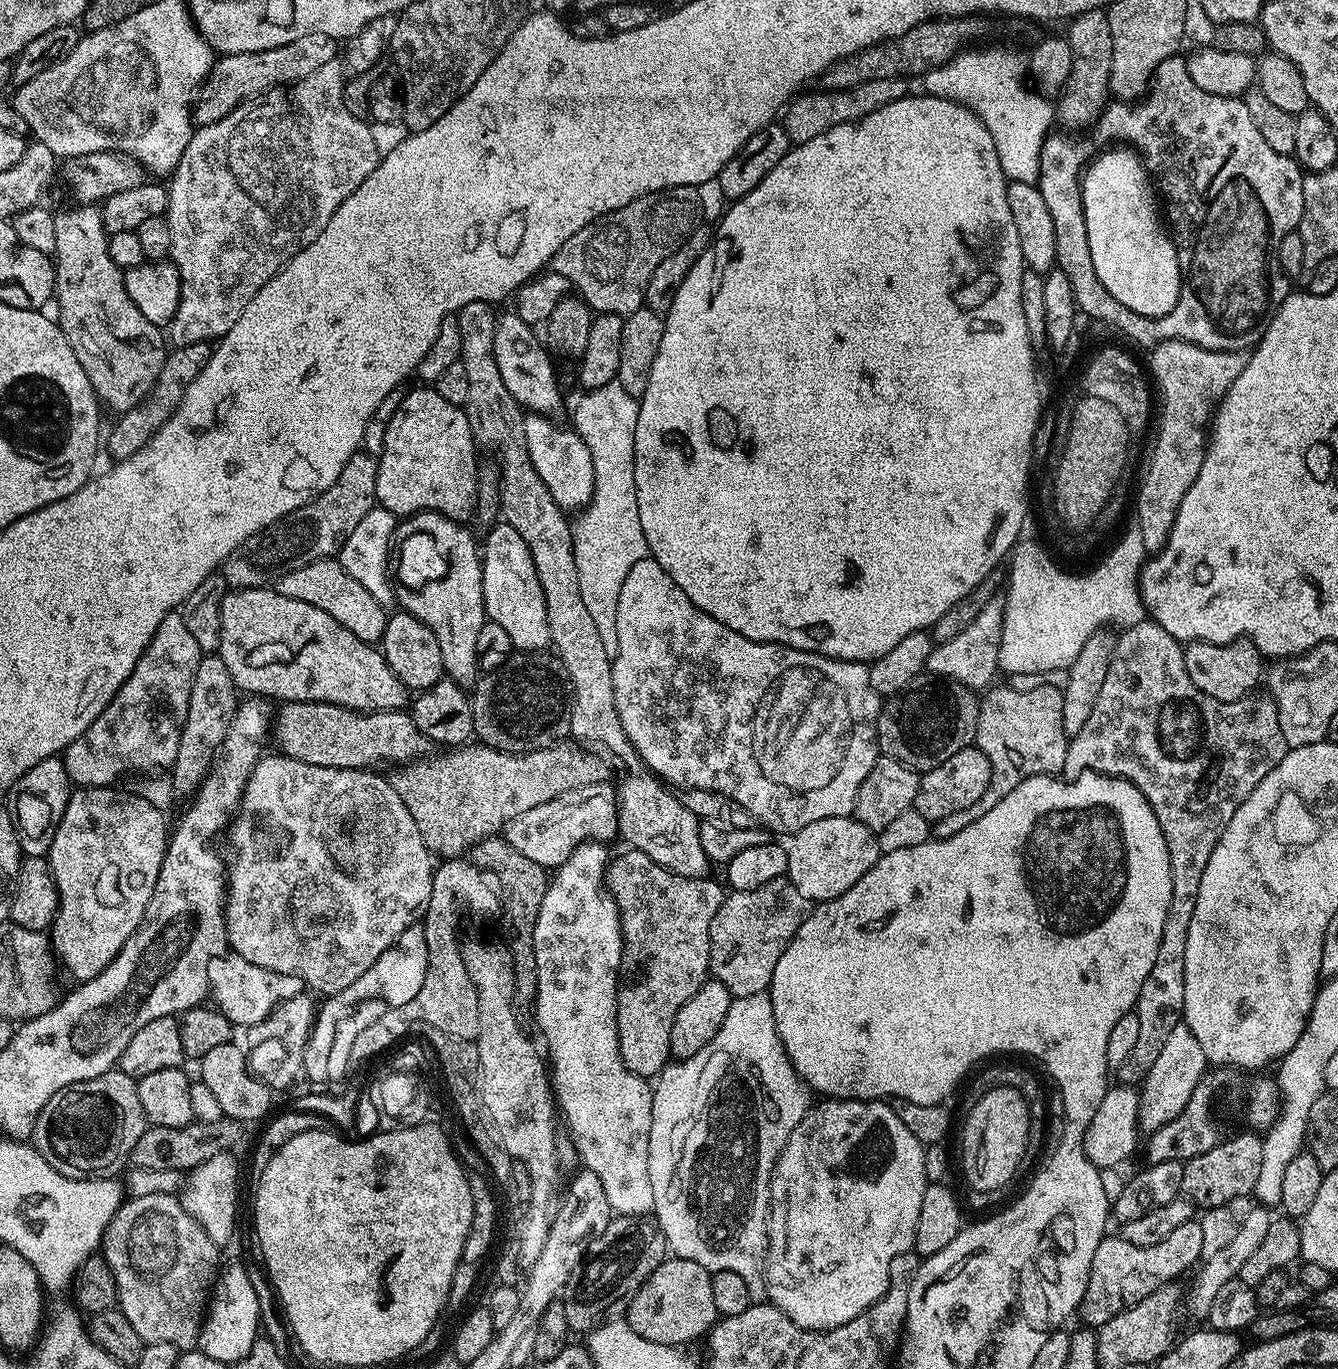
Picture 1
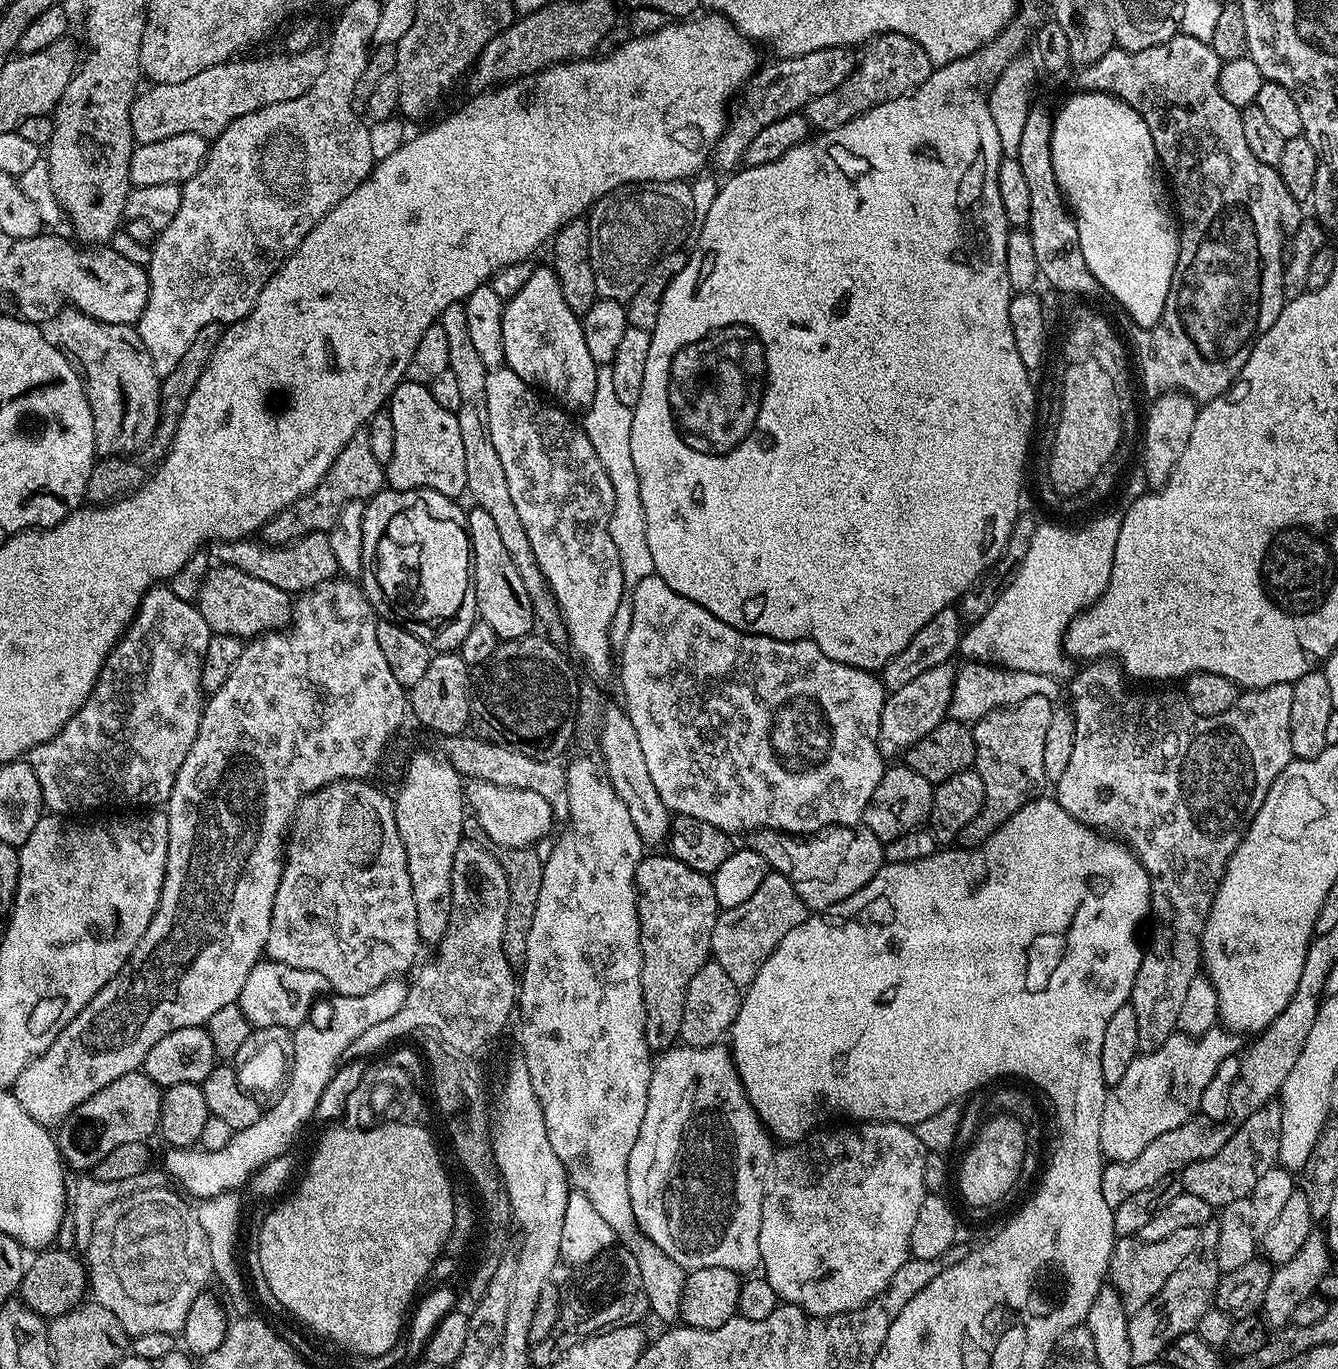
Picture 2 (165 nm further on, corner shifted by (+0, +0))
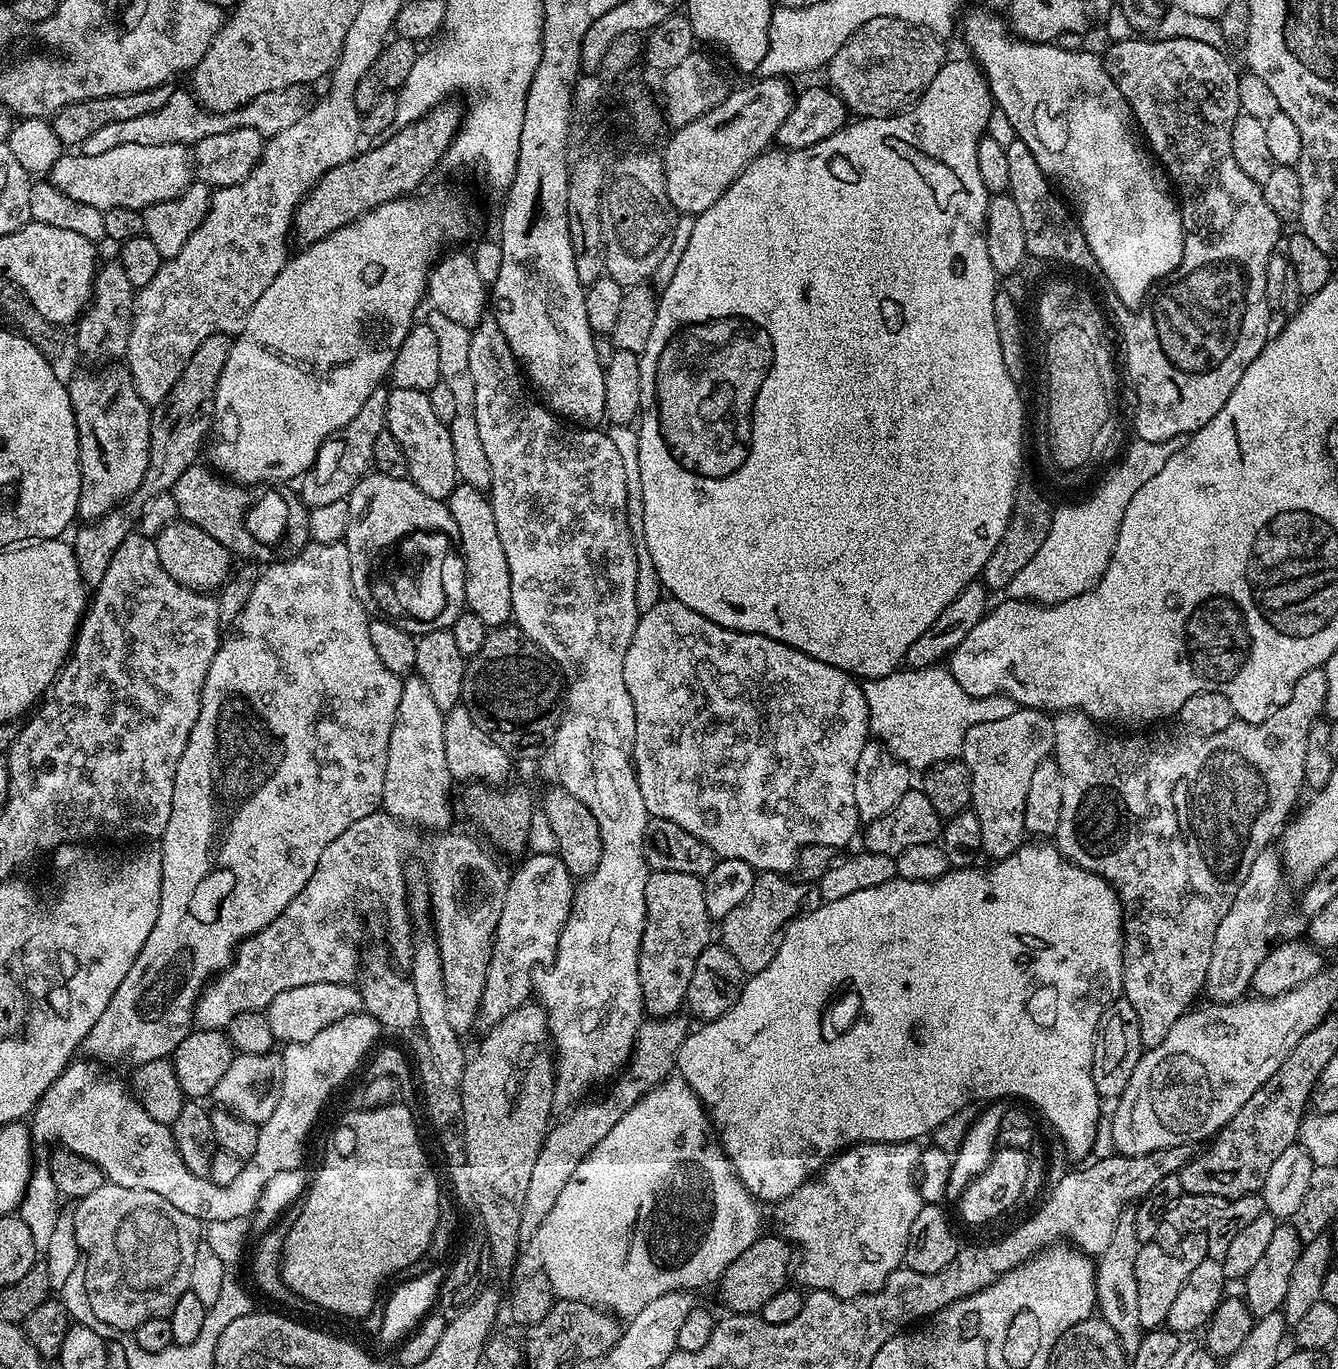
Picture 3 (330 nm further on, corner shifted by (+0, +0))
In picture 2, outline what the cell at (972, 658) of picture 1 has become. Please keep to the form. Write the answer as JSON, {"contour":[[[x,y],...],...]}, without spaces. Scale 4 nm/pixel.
{"contour":[[[951,663],[934,666],[934,670],[926,670],[926,674],[918,674],[914,682],[902,686],[902,690],[888,692],[884,697],[878,738],[876,745],[880,747],[880,755],[884,758],[899,757],[918,743],[930,730],[943,724],[952,706],[952,692],[956,688],[956,668]]]}

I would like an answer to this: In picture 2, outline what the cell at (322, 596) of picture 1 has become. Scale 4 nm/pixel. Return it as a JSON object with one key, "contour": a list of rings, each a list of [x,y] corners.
{"contour":[[[315,532],[303,536],[295,544],[287,546],[265,546],[259,539],[245,538],[222,540],[215,548],[217,556],[215,559],[219,563],[234,566],[250,574],[250,578],[262,578],[262,582],[270,582],[270,586],[278,586],[278,590],[289,594],[299,594],[322,583],[323,580],[331,580],[338,572],[328,532]]]}

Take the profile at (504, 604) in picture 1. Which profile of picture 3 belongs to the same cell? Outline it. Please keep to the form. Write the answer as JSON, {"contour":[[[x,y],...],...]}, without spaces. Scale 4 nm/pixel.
{"contour":[[[460,482],[448,495],[446,503],[454,518],[454,526],[458,526],[460,554],[464,557],[464,603],[467,611],[478,614],[490,630],[507,625],[512,620],[510,566],[506,566],[506,550],[502,550],[502,538],[498,538],[491,499],[481,489]]]}

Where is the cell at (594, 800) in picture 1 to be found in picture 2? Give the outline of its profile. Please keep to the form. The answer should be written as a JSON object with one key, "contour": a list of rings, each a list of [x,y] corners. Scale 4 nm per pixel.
{"contour":[[[469,779],[466,784],[466,804],[496,848],[531,848],[539,845],[539,840],[554,825],[550,802],[546,802],[542,794],[534,794],[534,790],[494,786],[490,782]]]}

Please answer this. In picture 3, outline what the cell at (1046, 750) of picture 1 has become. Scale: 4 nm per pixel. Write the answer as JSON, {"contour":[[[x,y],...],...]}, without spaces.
{"contour":[[[1017,707],[1014,714],[998,718],[998,722],[978,722],[966,730],[962,759],[970,770],[972,783],[971,811],[976,813],[982,829],[980,851],[989,861],[1010,858],[1026,842],[1024,811],[1026,794],[1030,794],[1030,778],[1038,762],[1053,755],[1053,717],[1038,708]]]}

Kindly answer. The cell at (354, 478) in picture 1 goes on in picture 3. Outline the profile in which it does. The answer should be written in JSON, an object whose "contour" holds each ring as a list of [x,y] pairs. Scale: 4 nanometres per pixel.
{"contour":[[[387,387],[376,388],[374,394],[370,394],[370,398],[366,398],[366,402],[362,402],[358,414],[354,414],[354,418],[350,422],[346,422],[346,426],[342,426],[333,436],[324,439],[312,467],[299,477],[299,503],[313,509],[318,506],[326,506],[329,502],[347,500],[356,483],[373,471],[374,442],[378,439],[378,434],[386,431],[388,394]]]}

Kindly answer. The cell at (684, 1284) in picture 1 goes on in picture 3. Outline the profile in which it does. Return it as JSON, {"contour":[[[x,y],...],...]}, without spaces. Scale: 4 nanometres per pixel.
{"contour":[[[762,1234],[743,1254],[738,1254],[734,1262],[730,1262],[730,1266],[718,1281],[720,1296],[728,1303],[727,1311],[732,1314],[759,1313],[760,1308],[766,1306],[766,1302],[770,1302],[770,1298],[774,1298],[774,1294],[778,1294],[778,1290],[782,1290],[789,1283],[793,1264],[793,1245],[779,1234]]]}

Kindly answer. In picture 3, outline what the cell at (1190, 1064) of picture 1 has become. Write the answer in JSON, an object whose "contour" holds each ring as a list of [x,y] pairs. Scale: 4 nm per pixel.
{"contour":[[[1275,847],[1263,848],[1246,874],[1246,882],[1238,886],[1238,895],[1230,902],[1226,918],[1218,922],[1218,934],[1214,934],[1214,950],[1210,954],[1210,970],[1206,970],[1204,992],[1214,1004],[1234,1004],[1251,989],[1254,970],[1266,958],[1270,947],[1268,939],[1276,928],[1276,911],[1284,900],[1284,875],[1286,869]]]}

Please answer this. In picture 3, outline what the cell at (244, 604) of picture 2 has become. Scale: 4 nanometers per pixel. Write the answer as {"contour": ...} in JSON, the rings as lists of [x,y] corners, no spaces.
{"contour":[[[177,518],[171,521],[154,537],[158,550],[158,562],[162,562],[162,570],[174,578],[182,586],[195,592],[215,593],[223,588],[234,568],[234,557],[222,542],[210,538],[206,530],[198,530],[190,522]]]}

